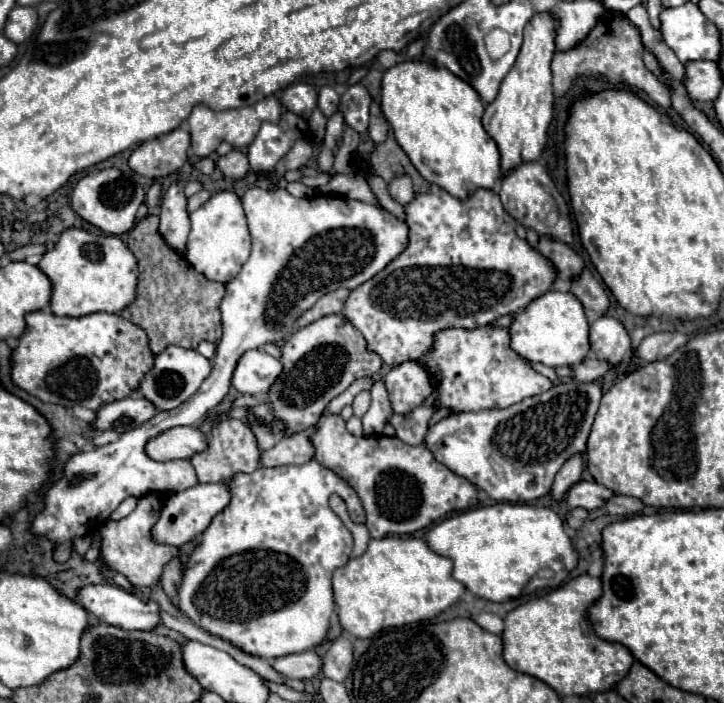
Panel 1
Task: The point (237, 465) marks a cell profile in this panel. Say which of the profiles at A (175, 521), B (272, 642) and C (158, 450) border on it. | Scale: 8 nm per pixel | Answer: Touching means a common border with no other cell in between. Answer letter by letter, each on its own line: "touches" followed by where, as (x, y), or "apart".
A: touches (213, 482)
B: touches (244, 472)
C: touches (203, 450)

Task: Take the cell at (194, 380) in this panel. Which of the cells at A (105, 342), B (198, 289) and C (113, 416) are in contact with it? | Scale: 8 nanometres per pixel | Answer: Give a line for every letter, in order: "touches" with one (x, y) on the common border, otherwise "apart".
A: touches (146, 374)
B: touches (178, 346)
C: touches (148, 400)

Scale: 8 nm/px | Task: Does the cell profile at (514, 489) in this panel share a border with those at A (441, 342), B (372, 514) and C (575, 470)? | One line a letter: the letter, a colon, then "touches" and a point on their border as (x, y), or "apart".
A: touches (502, 408)
B: touches (450, 468)
C: touches (560, 468)

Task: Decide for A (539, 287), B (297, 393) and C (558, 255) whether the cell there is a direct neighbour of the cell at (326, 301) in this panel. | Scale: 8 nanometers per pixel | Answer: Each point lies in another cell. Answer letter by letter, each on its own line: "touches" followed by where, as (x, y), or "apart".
A: touches (344, 301)
B: touches (320, 318)
C: apart

